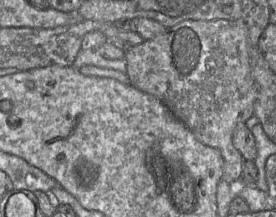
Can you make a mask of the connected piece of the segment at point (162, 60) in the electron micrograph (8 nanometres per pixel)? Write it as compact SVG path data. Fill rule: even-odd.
M225 19L182 21L153 39L131 46L125 52L124 59L130 84L159 99L198 141L221 152L224 160L222 180L235 186L242 184L245 160L233 145L233 132L239 123L245 123L254 115L257 99L257 87L251 73L248 53L248 29L245 23Z

